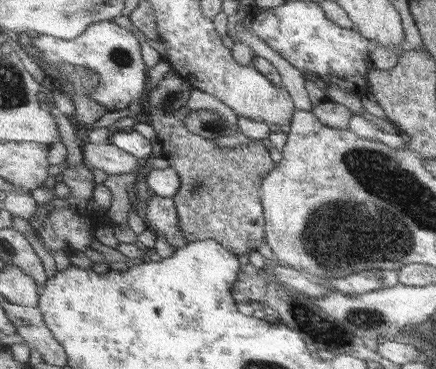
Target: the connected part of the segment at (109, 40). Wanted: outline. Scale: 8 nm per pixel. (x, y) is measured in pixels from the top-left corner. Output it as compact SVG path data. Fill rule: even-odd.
M112 21L95 22L73 41L62 40L54 36L43 34L33 38L34 46L44 56L47 64L81 65L87 69L97 71L101 80L99 86L91 92L91 97L109 110L125 111L131 102L140 102L145 88L147 88L147 66L141 56L141 44L132 32Z

